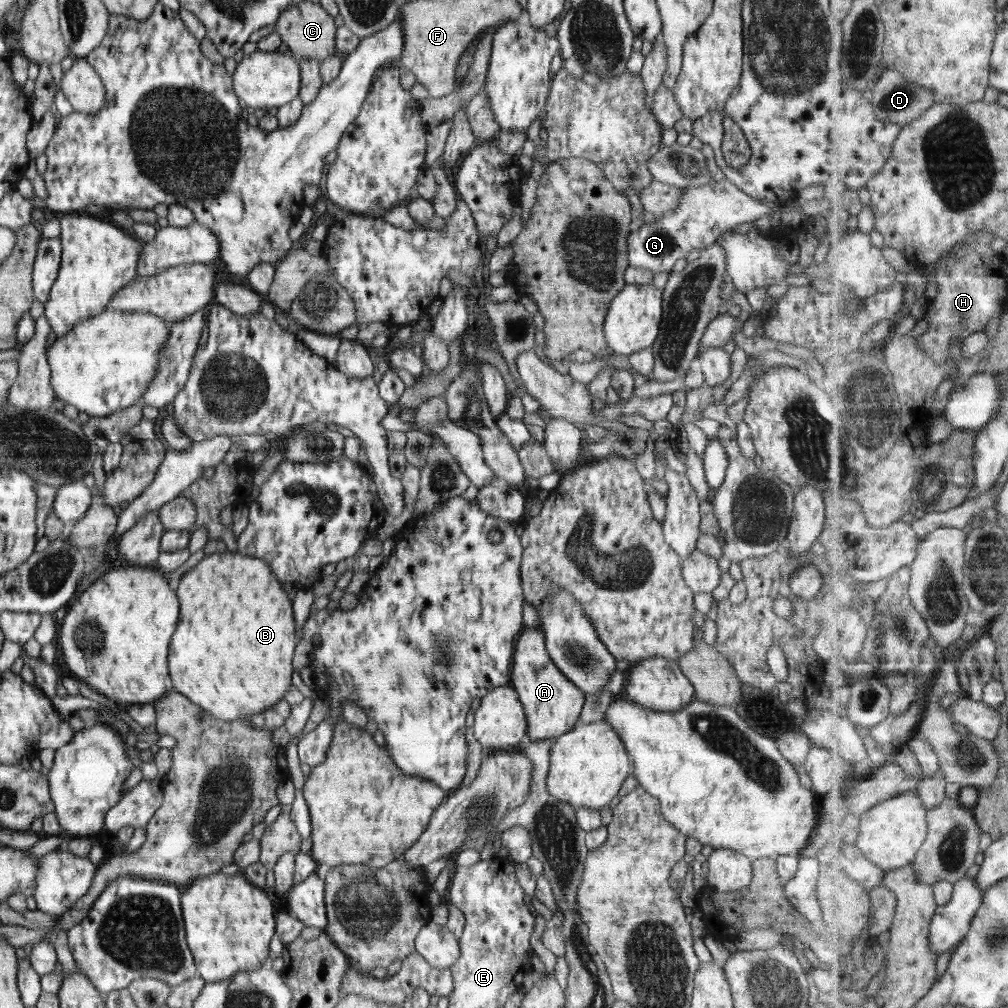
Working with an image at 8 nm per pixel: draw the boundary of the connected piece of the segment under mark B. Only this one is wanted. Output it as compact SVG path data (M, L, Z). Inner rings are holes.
M230 550L208 554L190 571L185 572L178 583L174 585L179 600L180 620L178 620L178 628L176 628L174 636L172 636L170 654L168 654L168 664L170 664L169 676L172 678L175 691L186 696L192 703L204 709L208 715L228 722L260 714L268 710L268 708L272 708L280 700L285 699L286 693L290 691L294 683L293 674L295 671L294 666L292 666L292 659L296 650L296 623L293 617L292 599L291 601L288 599L288 595L286 595L282 585L272 572L269 564L266 564L259 558Z

